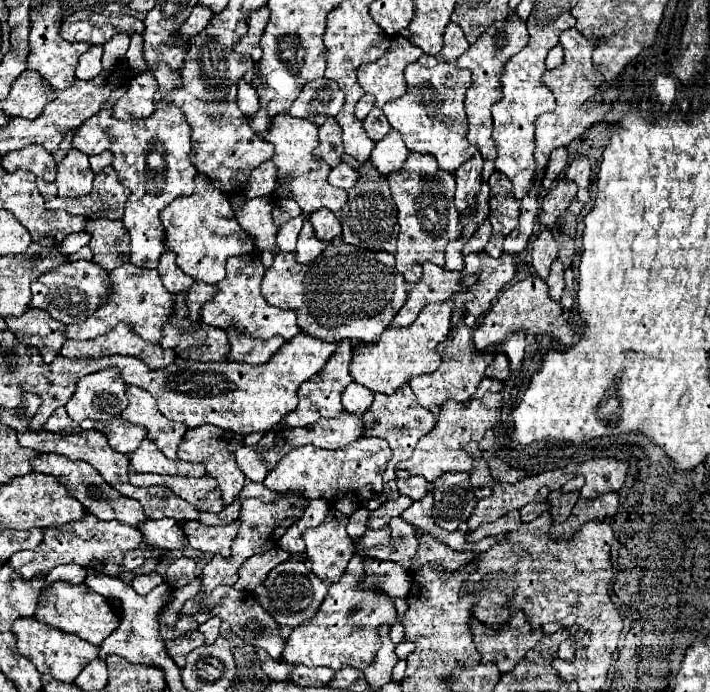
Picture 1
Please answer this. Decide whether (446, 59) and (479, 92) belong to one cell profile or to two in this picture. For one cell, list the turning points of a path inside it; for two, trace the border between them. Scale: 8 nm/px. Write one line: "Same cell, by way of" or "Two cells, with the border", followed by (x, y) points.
Two cells, with the border (471, 44), (470, 48), (456, 61), (456, 65), (471, 71), (472, 84), (467, 90), (464, 101), (467, 117), (466, 137), (470, 143), (479, 147)

